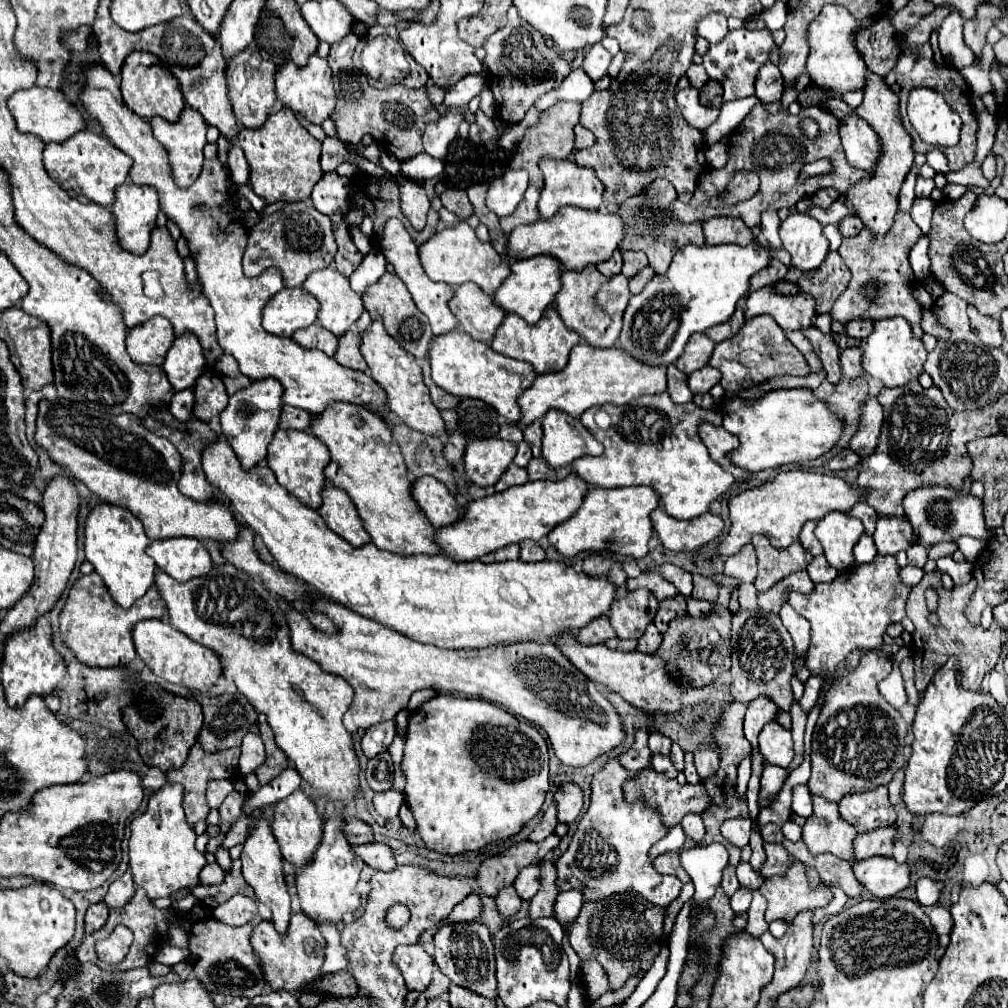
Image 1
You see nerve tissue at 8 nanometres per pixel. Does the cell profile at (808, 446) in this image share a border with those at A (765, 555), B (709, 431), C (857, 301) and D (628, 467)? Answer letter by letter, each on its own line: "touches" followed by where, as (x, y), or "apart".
A: apart
B: touches (733, 449)
C: apart
D: touches (720, 418)

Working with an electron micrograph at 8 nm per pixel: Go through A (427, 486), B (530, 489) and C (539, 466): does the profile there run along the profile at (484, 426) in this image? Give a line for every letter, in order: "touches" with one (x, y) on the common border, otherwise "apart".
A: apart
B: apart
C: apart

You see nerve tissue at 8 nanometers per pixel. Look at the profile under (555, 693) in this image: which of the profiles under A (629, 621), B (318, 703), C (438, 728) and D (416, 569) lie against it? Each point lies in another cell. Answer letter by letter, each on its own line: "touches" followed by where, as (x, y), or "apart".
A: apart
B: touches (322, 669)
C: touches (509, 712)
D: touches (419, 641)

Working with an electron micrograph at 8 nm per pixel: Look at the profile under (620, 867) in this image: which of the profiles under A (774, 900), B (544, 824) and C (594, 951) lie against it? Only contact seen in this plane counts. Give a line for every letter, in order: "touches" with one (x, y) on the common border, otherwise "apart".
A: apart
B: apart
C: touches (627, 891)

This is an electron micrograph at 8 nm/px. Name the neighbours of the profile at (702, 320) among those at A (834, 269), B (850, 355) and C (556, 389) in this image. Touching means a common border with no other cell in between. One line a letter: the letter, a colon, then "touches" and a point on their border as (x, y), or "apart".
A: apart
B: apart
C: touches (638, 360)

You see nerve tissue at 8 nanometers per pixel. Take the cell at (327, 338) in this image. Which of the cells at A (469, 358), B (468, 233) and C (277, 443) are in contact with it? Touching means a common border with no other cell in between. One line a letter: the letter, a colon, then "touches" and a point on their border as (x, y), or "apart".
A: apart
B: apart
C: apart

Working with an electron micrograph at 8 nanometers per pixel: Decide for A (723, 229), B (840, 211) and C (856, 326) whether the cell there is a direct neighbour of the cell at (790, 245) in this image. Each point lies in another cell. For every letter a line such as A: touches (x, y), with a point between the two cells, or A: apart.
A: apart
B: touches (815, 218)
C: apart

